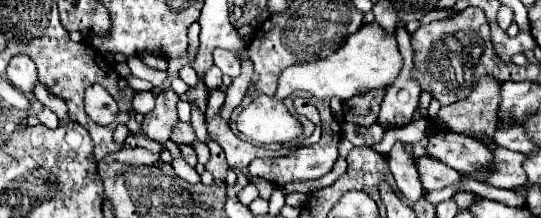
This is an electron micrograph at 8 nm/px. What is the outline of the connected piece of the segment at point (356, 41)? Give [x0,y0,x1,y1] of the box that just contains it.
[278,21,402,99]

